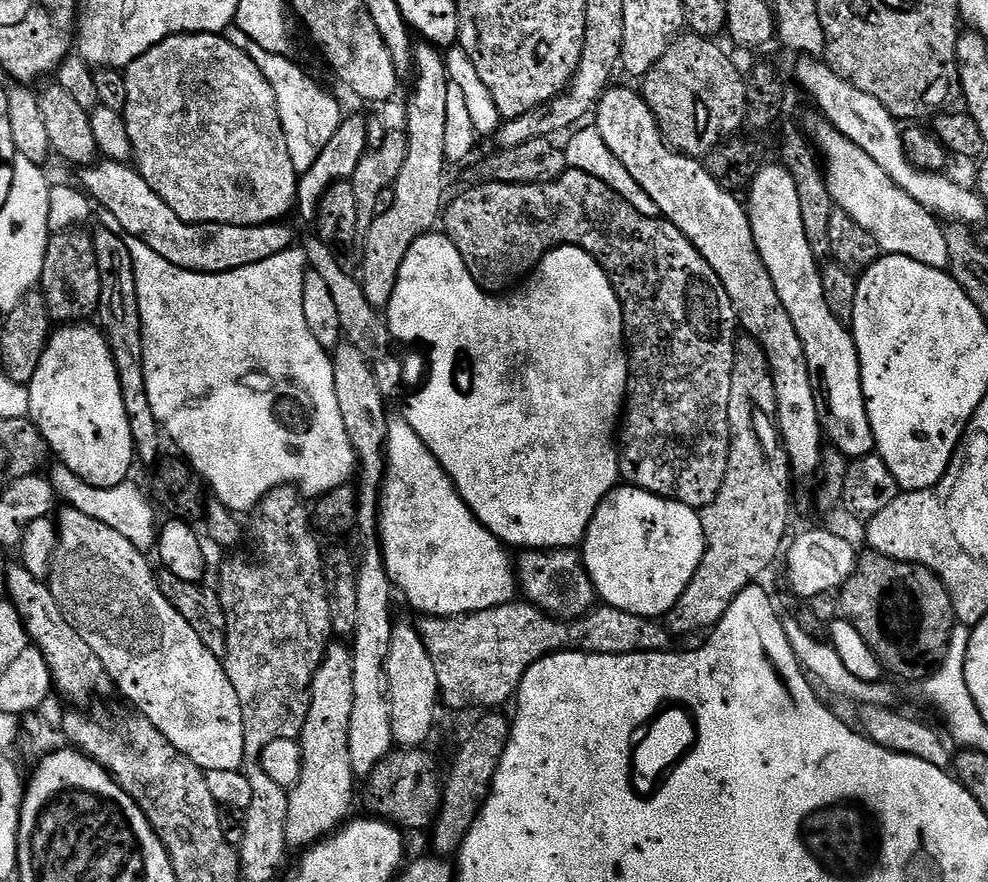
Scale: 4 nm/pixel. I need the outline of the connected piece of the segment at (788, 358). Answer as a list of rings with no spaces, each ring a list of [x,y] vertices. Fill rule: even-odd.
[[[609,87],[608,91],[600,97],[599,104],[594,109],[594,126],[602,134],[602,142],[606,142],[606,146],[610,146],[610,154],[614,154],[614,158],[618,158],[618,162],[622,162],[622,166],[626,166],[626,170],[630,170],[630,176],[634,178],[634,182],[638,182],[638,186],[642,186],[642,190],[646,190],[646,194],[650,194],[650,198],[654,198],[654,206],[658,206],[660,216],[665,220],[669,220],[674,226],[678,226],[678,230],[682,230],[682,234],[686,234],[686,238],[700,251],[702,258],[706,258],[706,262],[710,262],[710,266],[714,270],[714,274],[718,274],[718,278],[722,282],[722,286],[726,286],[726,294],[730,294],[730,302],[736,311],[736,318],[739,327],[743,329],[747,335],[753,336],[758,342],[758,346],[762,346],[762,350],[766,354],[766,358],[770,362],[770,370],[774,378],[774,386],[776,387],[776,422],[780,426],[780,439],[784,441],[784,449],[788,451],[788,463],[793,477],[800,476],[815,477],[820,470],[820,462],[826,451],[826,437],[820,426],[818,418],[818,406],[814,402],[814,390],[810,382],[810,366],[806,366],[806,350],[802,346],[802,338],[798,338],[798,330],[794,330],[794,322],[790,322],[790,314],[786,314],[786,306],[782,306],[782,298],[778,298],[778,290],[774,290],[774,282],[770,278],[770,274],[766,270],[766,266],[762,262],[762,258],[756,249],[754,242],[754,234],[752,227],[748,221],[748,214],[743,203],[736,201],[737,197],[728,189],[724,188],[717,182],[712,175],[708,173],[707,167],[699,159],[691,156],[685,156],[682,152],[673,150],[664,135],[660,133],[660,128],[656,124],[654,114],[650,110],[650,106],[645,102],[643,95],[639,91],[636,92],[632,88],[616,88]]]

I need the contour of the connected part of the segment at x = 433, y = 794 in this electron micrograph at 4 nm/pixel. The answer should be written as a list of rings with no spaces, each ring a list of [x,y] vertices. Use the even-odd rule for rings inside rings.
[[[423,747],[400,748],[388,753],[388,757],[363,781],[364,804],[373,817],[388,821],[409,833],[431,829],[440,809],[442,768]],[[409,828],[409,829],[408,829]]]

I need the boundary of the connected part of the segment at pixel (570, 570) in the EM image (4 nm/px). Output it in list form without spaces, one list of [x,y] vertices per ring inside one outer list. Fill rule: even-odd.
[[[537,548],[524,550],[515,557],[514,571],[523,599],[558,620],[579,620],[597,603],[596,588],[576,548]]]

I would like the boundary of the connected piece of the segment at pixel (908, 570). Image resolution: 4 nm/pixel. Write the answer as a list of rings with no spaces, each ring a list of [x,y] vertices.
[[[865,551],[856,561],[856,570],[838,590],[839,615],[866,638],[866,646],[878,658],[885,673],[893,672],[904,680],[923,682],[939,668],[946,658],[952,641],[952,630],[958,621],[952,609],[952,599],[938,576],[920,564],[881,556],[878,552]]]

